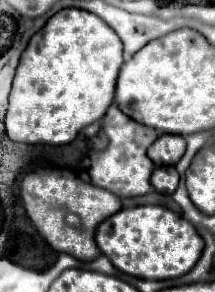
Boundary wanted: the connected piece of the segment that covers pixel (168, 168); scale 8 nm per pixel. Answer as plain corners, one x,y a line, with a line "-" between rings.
161,165
153,171
151,185
165,195
173,195
175,187
179,185
179,173
175,171
173,165

